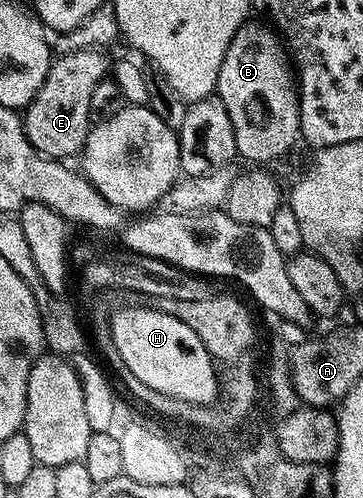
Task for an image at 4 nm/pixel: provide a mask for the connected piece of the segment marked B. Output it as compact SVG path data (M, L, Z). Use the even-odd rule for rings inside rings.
M255 20L243 22L226 48L222 68L218 68L218 84L215 97L222 100L226 112L230 112L230 124L234 124L236 153L248 164L268 164L280 158L300 138L300 95L298 79L290 61L290 55L284 48L279 34L271 25L259 26Z

